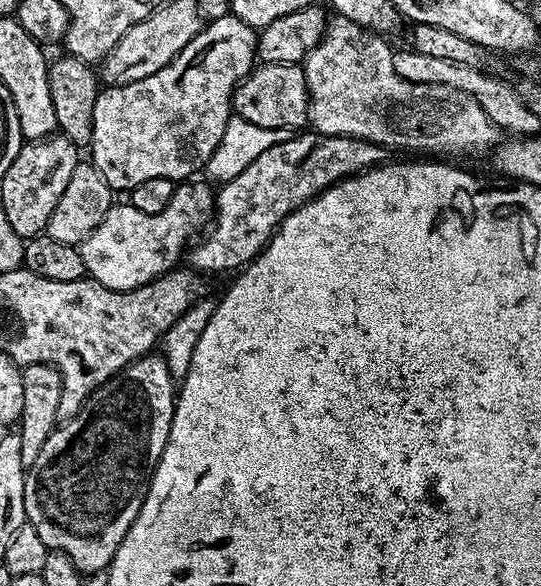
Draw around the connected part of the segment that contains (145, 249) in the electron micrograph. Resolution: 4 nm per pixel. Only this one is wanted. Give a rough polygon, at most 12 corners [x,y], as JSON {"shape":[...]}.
{"shape":[[178,184],[155,215],[112,205],[79,246],[86,274],[122,293],[178,268],[215,213]]}

